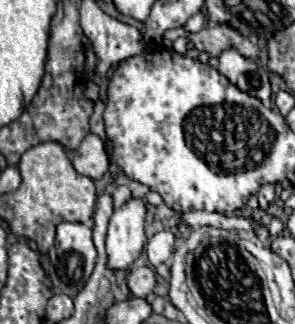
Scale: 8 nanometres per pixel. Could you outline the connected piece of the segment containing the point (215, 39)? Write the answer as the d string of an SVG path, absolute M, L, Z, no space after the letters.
M218 23L214 27L204 27L198 33L188 33L188 39L194 43L198 51L208 51L212 57L218 57L226 47L238 49L244 57L256 59L260 49L252 45L240 31L228 27L228 23Z

